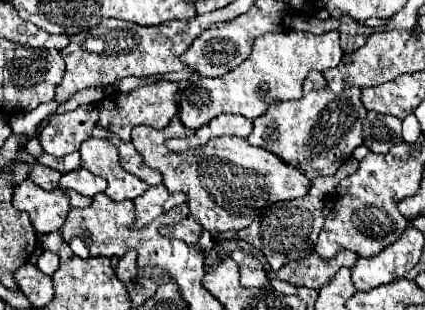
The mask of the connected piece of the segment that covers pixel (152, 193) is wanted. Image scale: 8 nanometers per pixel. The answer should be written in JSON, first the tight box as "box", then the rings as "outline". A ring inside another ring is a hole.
{"box":[132,184,188,230],"outline":[[[164,184],[160,186],[150,186],[142,196],[138,196],[134,200],[134,206],[136,206],[136,220],[132,224],[134,230],[150,224],[156,216],[180,206],[180,204],[186,204],[188,198],[186,194],[182,192],[174,192],[170,194],[168,188]]]}

